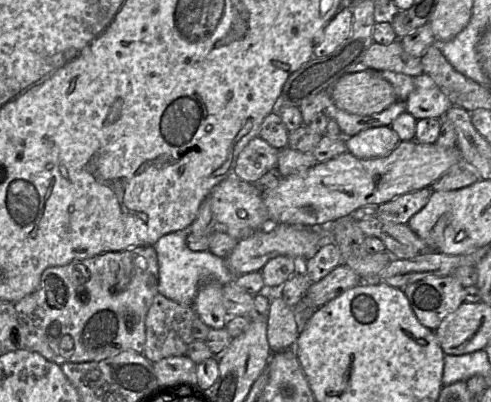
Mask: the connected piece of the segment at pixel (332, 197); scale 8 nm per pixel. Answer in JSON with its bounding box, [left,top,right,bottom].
[262,141,462,227]

